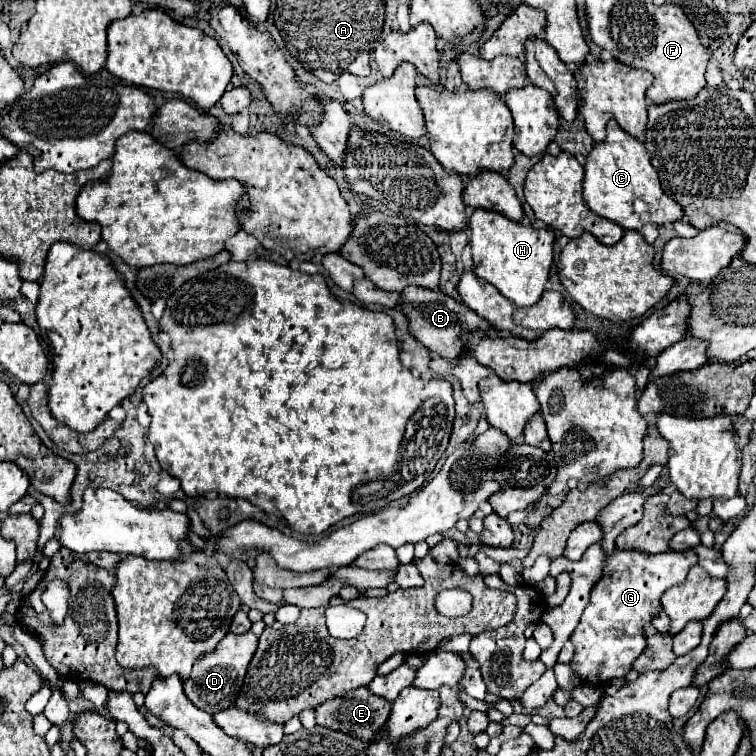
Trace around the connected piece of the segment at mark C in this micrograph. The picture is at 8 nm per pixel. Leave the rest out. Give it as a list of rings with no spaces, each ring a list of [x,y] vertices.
[[[612,120],[606,128],[606,140],[596,144],[588,154],[584,172],[584,202],[588,208],[594,214],[620,224],[624,230],[642,230],[644,224],[668,226],[684,218],[684,210],[664,194],[644,144],[630,134],[624,134]]]

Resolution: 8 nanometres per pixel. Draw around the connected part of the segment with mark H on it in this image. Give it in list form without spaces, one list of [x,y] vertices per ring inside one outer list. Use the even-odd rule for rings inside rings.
[[[482,208],[474,210],[470,216],[470,228],[474,274],[480,280],[496,286],[500,294],[512,300],[516,306],[534,306],[546,290],[546,282],[550,278],[550,266],[554,258],[554,232],[518,224],[498,212]]]

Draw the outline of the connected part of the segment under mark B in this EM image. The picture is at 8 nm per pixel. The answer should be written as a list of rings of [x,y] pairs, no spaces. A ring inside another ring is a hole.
[[[408,286],[400,294],[400,302],[396,308],[402,310],[402,314],[408,318],[410,334],[420,344],[424,344],[430,352],[434,352],[446,360],[456,360],[462,352],[466,352],[464,344],[460,340],[460,334],[466,334],[472,330],[484,330],[484,332],[494,334],[494,330],[488,326],[486,320],[482,320],[478,314],[474,314],[468,306],[442,294],[440,290],[426,290],[426,288],[418,288],[418,286]]]

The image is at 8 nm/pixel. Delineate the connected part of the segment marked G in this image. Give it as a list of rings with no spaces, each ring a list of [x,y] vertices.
[[[692,548],[686,552],[662,554],[614,550],[606,558],[602,578],[594,584],[590,602],[572,634],[576,650],[570,666],[580,676],[582,684],[606,686],[610,680],[624,678],[632,670],[634,660],[646,648],[644,624],[652,622],[652,618],[662,610],[662,592],[674,584],[684,582],[688,570],[694,564],[698,564],[698,556]]]

